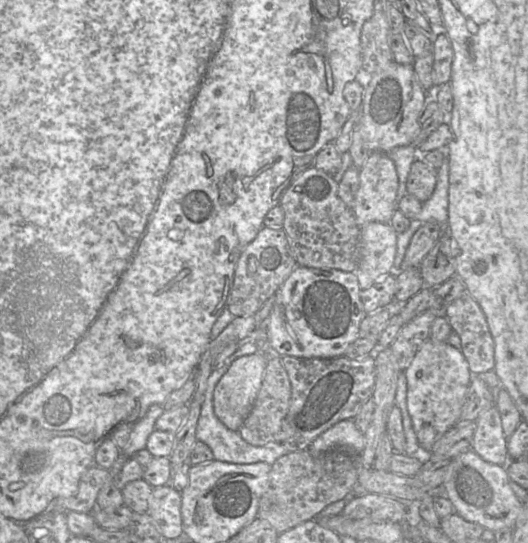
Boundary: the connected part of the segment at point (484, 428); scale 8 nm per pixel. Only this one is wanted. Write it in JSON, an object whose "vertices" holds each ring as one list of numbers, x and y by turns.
{"vertices":[[493,405,480,413,475,423,471,449,488,463,506,466,509,462,507,438,497,407]]}

